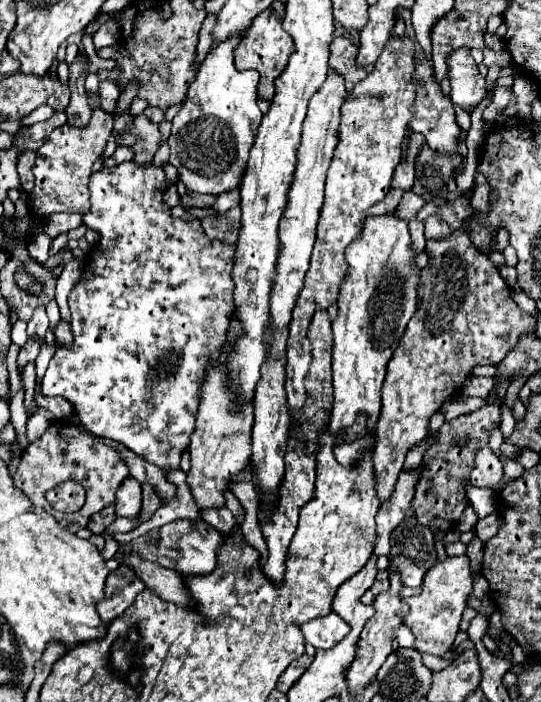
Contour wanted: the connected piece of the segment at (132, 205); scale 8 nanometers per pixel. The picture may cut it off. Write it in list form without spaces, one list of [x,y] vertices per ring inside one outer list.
[[[132,160],[130,162],[122,162],[116,168],[102,168],[100,172],[92,174],[90,178],[90,210],[84,214],[84,224],[90,230],[96,230],[100,234],[100,242],[96,244],[96,250],[90,250],[86,260],[84,260],[84,268],[82,268],[82,278],[80,282],[74,286],[74,290],[68,296],[68,304],[70,304],[70,312],[72,312],[72,346],[60,346],[54,354],[54,358],[50,360],[50,366],[44,374],[42,380],[42,394],[44,396],[62,396],[66,398],[78,418],[82,420],[84,428],[96,436],[102,438],[110,438],[114,442],[124,444],[126,448],[130,448],[132,452],[136,452],[138,456],[142,456],[144,460],[156,464],[162,470],[174,470],[180,464],[180,456],[182,452],[188,448],[190,442],[190,434],[196,428],[196,410],[198,410],[198,402],[200,402],[200,388],[202,388],[202,378],[206,374],[206,366],[210,364],[210,358],[218,358],[220,348],[224,346],[224,338],[226,338],[226,328],[230,322],[230,312],[234,310],[234,282],[232,282],[232,266],[234,266],[234,258],[236,258],[236,244],[224,244],[224,242],[216,242],[210,240],[200,222],[198,220],[176,220],[170,216],[170,208],[162,202],[162,194],[166,188],[166,176],[162,168],[156,166],[136,166]]]

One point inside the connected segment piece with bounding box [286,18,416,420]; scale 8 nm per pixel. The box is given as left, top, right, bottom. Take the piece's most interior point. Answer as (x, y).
(375, 115)

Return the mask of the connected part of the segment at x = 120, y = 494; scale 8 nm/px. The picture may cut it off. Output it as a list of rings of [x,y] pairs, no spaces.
[[[126,478],[116,492],[116,516],[128,516],[134,520],[142,508],[142,488],[136,478]]]

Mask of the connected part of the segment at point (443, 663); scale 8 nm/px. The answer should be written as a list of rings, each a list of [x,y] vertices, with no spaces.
[[[422,654],[422,664],[426,668],[430,668],[432,672],[436,672],[436,670],[446,668],[450,662],[448,660],[442,660],[442,658],[436,658],[436,656],[430,656],[430,654]]]

